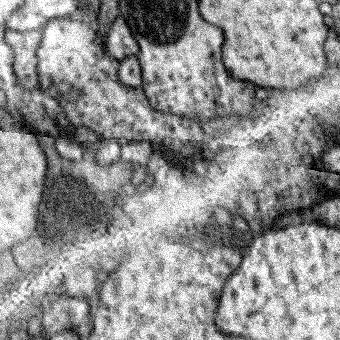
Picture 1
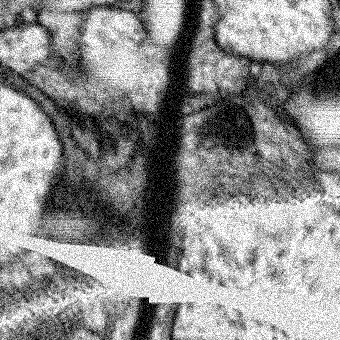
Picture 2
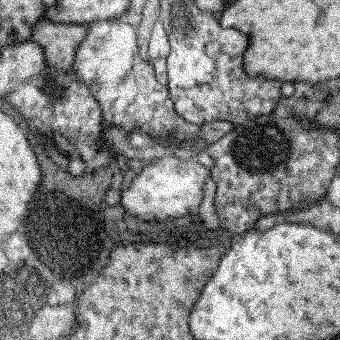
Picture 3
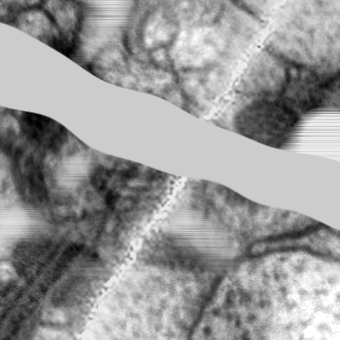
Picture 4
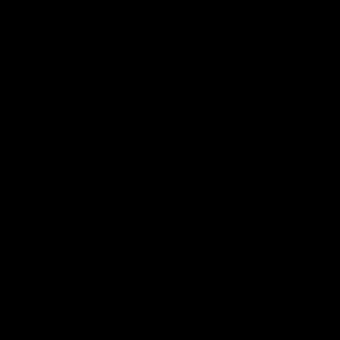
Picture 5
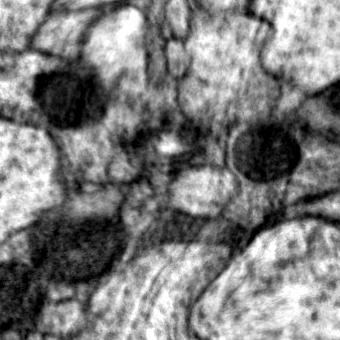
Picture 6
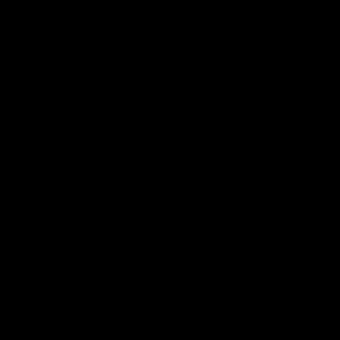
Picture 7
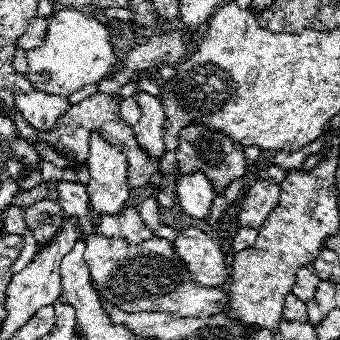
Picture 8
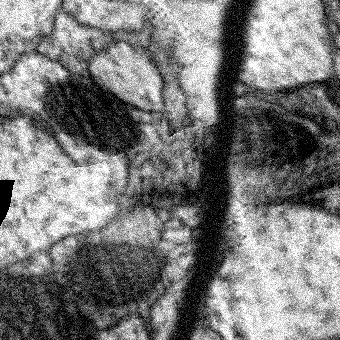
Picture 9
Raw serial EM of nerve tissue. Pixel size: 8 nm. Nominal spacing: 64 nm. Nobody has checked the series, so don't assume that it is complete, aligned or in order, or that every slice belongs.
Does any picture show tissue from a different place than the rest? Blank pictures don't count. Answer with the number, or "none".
8

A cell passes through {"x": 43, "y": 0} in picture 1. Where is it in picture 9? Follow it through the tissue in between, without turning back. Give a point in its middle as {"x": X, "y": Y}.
{"x": 92, "y": 10}

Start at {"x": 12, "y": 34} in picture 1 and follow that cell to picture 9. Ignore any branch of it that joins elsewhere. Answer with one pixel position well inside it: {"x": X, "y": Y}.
{"x": 73, "y": 41}

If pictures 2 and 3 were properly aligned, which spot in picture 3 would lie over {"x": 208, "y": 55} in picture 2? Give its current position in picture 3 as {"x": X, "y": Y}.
{"x": 235, "y": 82}

